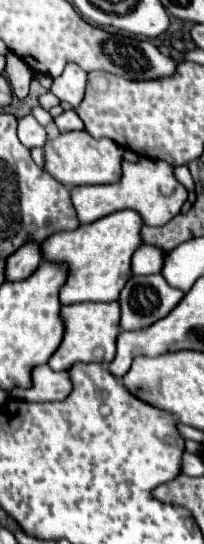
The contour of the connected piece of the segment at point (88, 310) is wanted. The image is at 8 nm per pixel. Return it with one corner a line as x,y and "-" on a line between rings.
83,302
61,308
61,320
65,326
63,342
55,356
49,360
53,370
67,370
75,364
109,364
115,358
115,340
119,334
119,304
117,302

